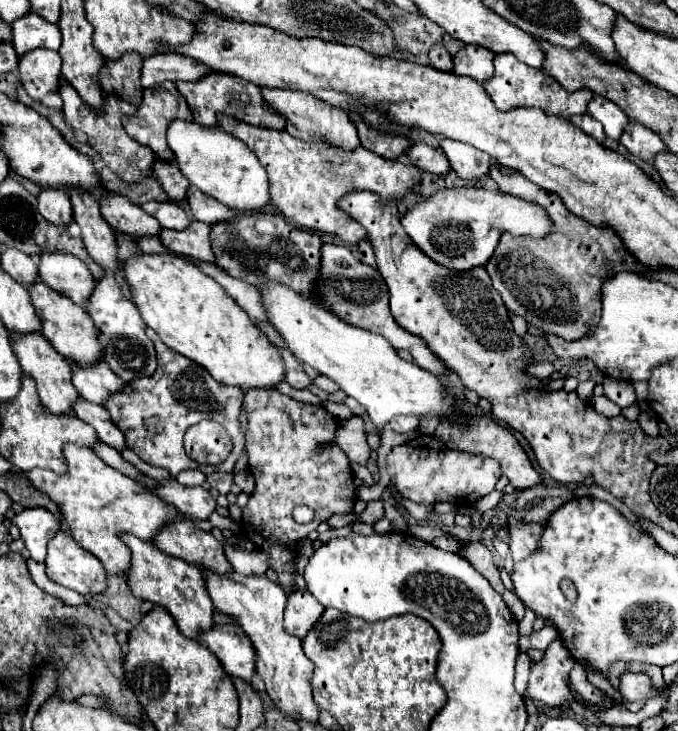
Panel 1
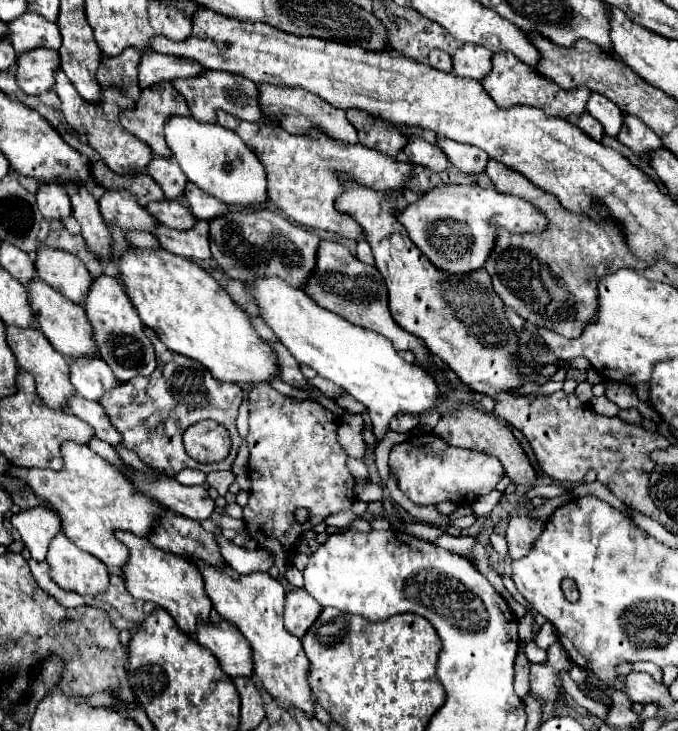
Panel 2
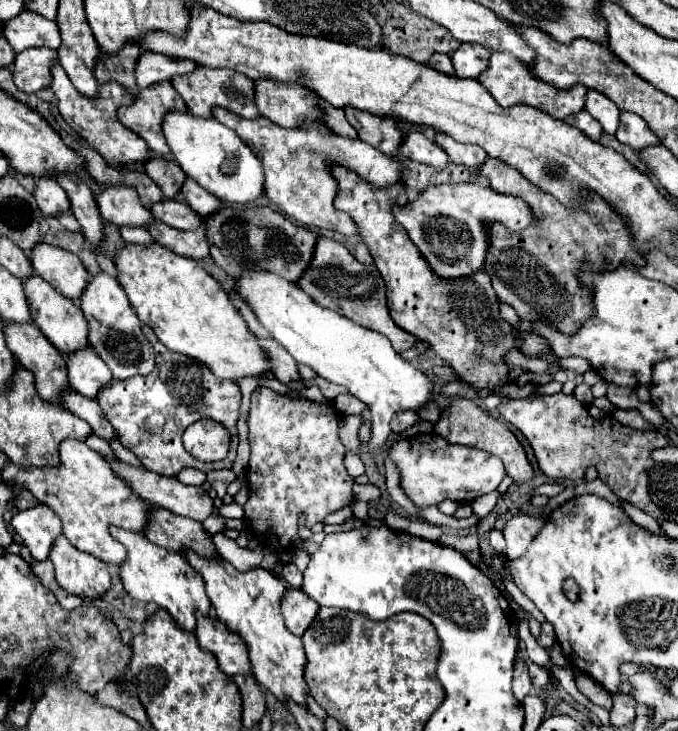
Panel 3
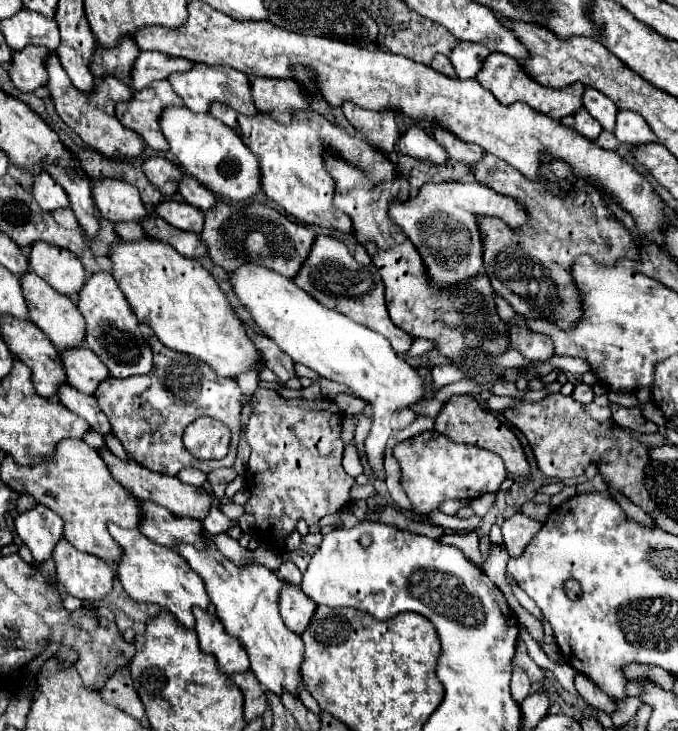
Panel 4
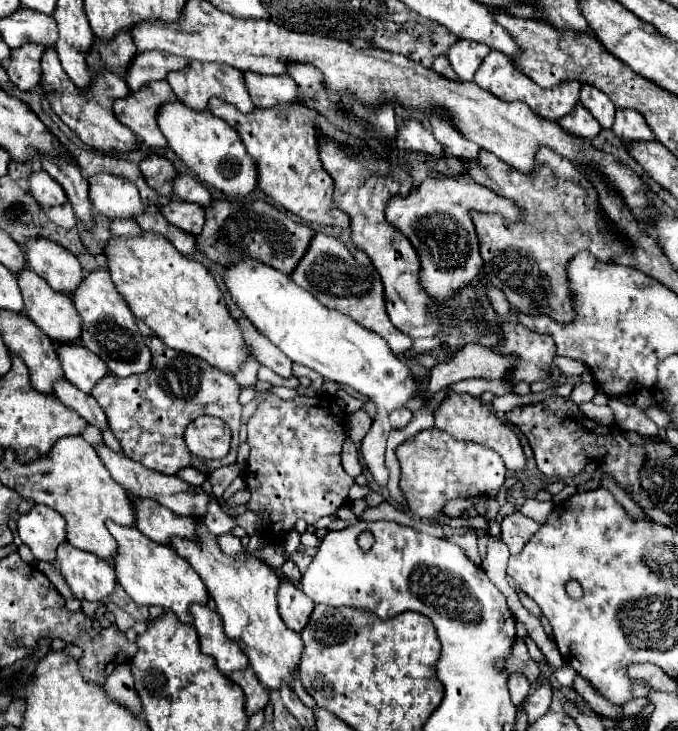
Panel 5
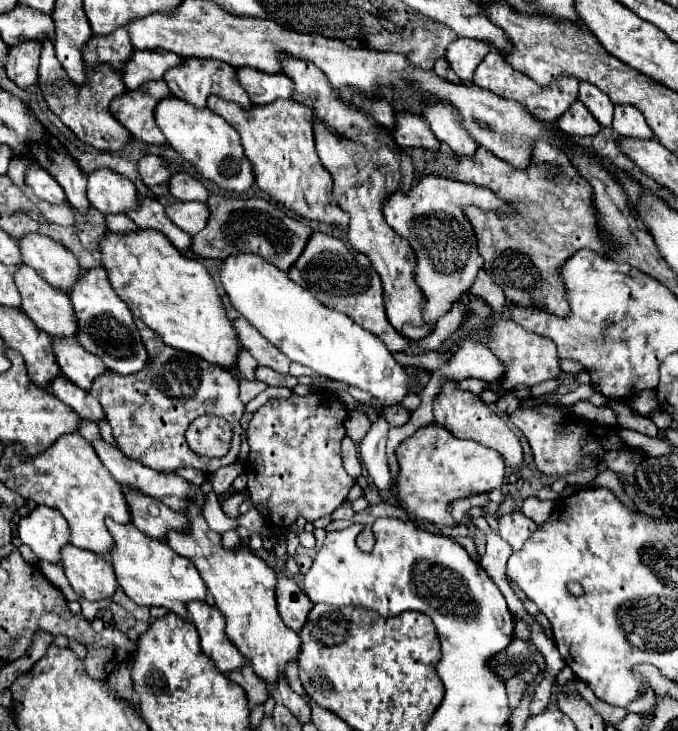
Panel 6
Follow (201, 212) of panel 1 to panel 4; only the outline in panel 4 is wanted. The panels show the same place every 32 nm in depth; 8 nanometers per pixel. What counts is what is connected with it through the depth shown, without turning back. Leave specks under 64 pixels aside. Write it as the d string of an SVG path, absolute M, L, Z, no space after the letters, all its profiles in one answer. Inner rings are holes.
M188 174L182 176L182 180L178 182L178 194L182 196L182 200L200 208L202 212L206 212L208 208L212 208L216 204L214 194L210 190L206 190L196 178L192 178Z

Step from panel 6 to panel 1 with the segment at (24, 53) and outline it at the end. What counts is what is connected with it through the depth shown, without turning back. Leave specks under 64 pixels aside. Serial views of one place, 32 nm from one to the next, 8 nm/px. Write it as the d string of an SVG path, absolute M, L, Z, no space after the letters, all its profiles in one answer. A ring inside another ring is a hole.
M36 48L24 56L20 56L18 64L18 80L22 88L34 100L40 100L44 94L54 92L58 88L62 60L58 52Z

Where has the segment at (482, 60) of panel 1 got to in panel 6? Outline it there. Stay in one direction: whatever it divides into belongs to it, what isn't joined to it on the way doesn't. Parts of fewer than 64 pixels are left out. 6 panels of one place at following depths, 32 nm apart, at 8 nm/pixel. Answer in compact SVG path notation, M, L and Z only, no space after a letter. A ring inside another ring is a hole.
M456 38L448 50L446 50L446 60L450 68L464 80L472 80L472 74L480 60L492 50L490 44L484 44L482 40L468 40L468 38Z

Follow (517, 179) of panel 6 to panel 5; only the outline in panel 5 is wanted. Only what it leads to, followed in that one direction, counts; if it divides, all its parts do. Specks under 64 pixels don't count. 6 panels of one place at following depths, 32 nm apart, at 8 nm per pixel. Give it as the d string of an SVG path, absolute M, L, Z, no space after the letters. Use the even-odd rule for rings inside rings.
M548 146L538 148L536 170L532 174L518 172L486 150L480 150L480 160L472 164L462 162L462 166L458 178L470 176L476 184L514 200L522 212L516 224L504 220L500 214L470 212L480 240L486 276L490 276L496 288L502 288L512 308L528 314L548 314L558 322L570 322L574 308L566 280L568 260L582 250L592 250L598 260L616 260L618 254L628 250L606 224L594 186L568 158Z

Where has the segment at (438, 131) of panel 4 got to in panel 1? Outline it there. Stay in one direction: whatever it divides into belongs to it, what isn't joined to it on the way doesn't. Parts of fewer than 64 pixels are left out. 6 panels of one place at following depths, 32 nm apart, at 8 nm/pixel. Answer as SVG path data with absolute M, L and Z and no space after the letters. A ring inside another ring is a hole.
M440 140L440 148L450 160L450 166L458 172L464 180L480 180L488 174L490 168L490 156L486 152L480 152L478 148L472 148L470 144L462 144L456 140Z

